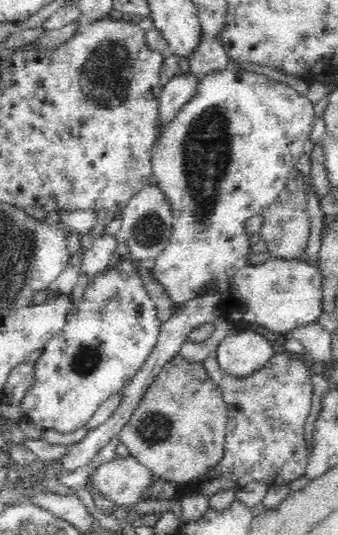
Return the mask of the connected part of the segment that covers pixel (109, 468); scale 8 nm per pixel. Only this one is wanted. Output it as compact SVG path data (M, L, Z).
M118 455L97 467L88 476L86 485L91 487L90 492L103 494L115 506L133 507L145 501L145 490L149 488L153 474L139 463L133 456Z

